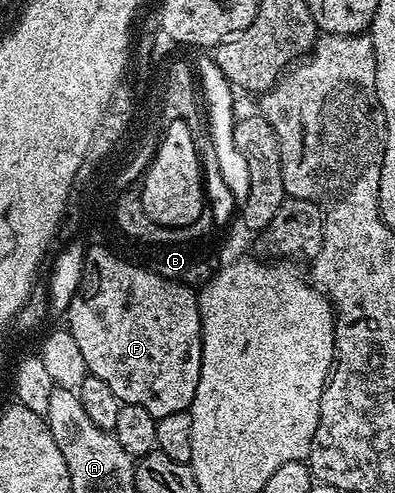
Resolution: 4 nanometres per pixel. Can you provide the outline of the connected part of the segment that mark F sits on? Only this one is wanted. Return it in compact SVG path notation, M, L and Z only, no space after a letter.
M90 245L86 247L83 277L80 279L79 288L76 289L71 304L67 307L64 316L65 326L72 333L72 337L76 337L76 345L84 357L84 365L87 372L100 377L100 381L104 381L104 385L108 385L108 389L112 389L112 393L119 401L122 403L131 403L132 405L140 405L144 409L148 409L148 413L152 413L157 420L168 417L168 413L185 411L189 408L190 402L196 397L196 385L200 381L202 322L200 321L198 304L191 299L191 295L187 294L187 291L182 291L182 288L170 287L169 284L162 283L162 280L154 278L153 275L146 275L146 272L126 267L125 263L119 263L118 256L111 259L113 253L114 251L109 246L96 245L96 247L92 247Z

